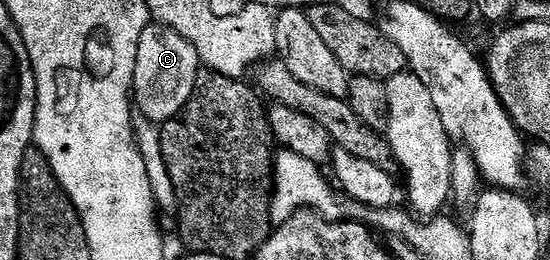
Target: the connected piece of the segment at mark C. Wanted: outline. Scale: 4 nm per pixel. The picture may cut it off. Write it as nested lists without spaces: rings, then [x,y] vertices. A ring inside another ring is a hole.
[[[151,24],[140,38],[136,60],[134,93],[137,106],[151,118],[174,118],[187,106],[200,85],[201,61],[197,48],[185,36],[166,24]]]

